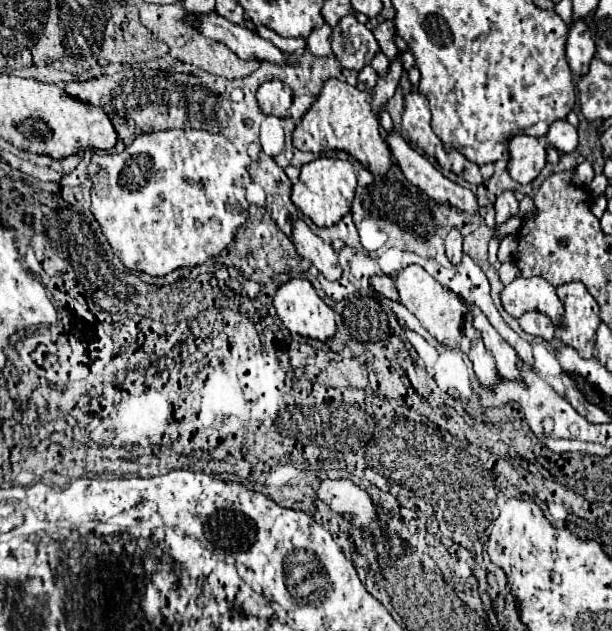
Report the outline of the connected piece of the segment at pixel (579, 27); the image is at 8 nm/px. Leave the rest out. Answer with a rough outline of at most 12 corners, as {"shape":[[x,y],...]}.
{"shape":[[583,21],[567,37],[567,63],[581,77],[595,57],[595,41]]}

